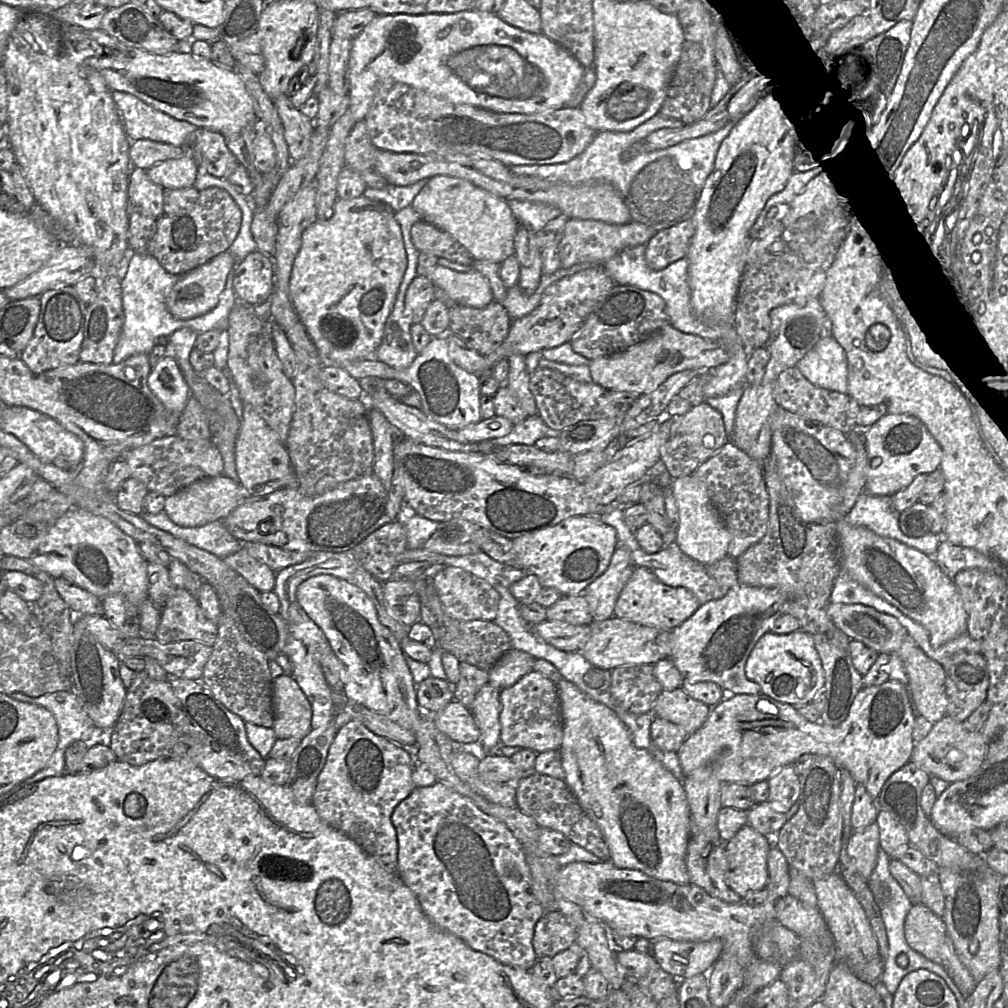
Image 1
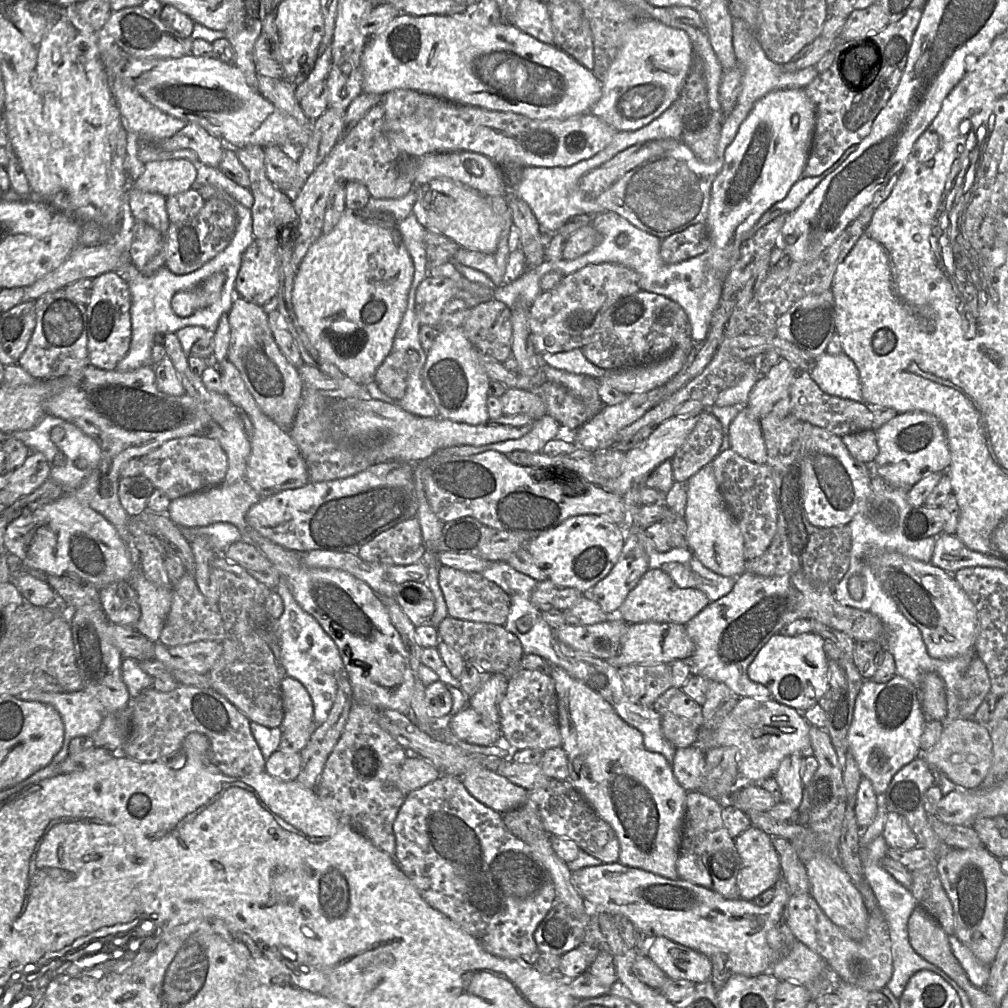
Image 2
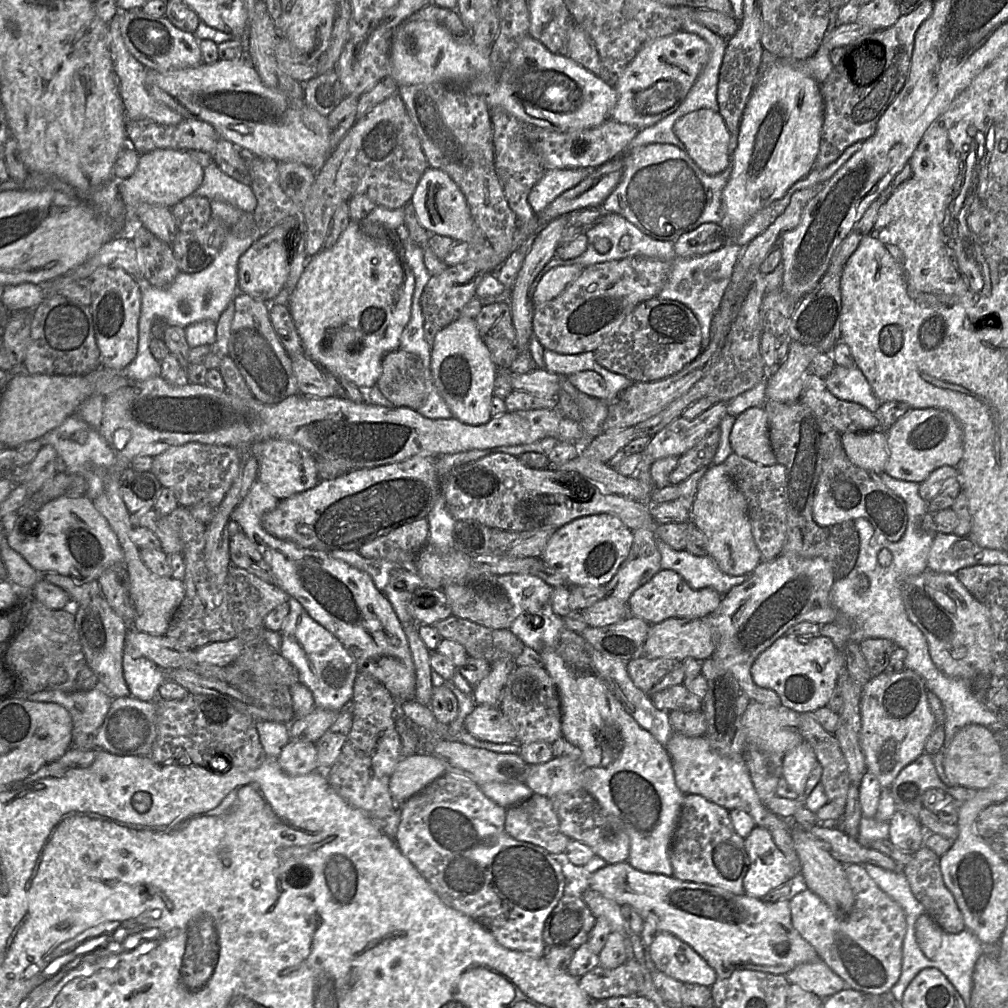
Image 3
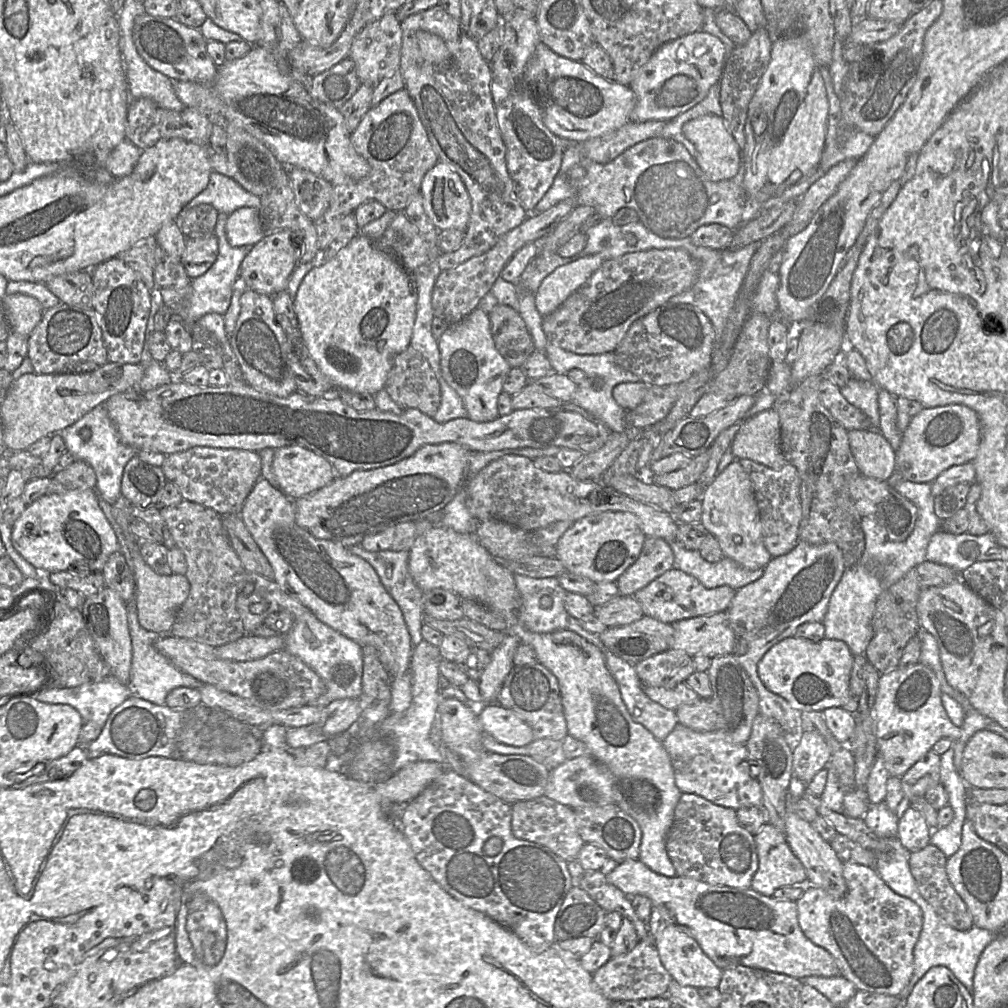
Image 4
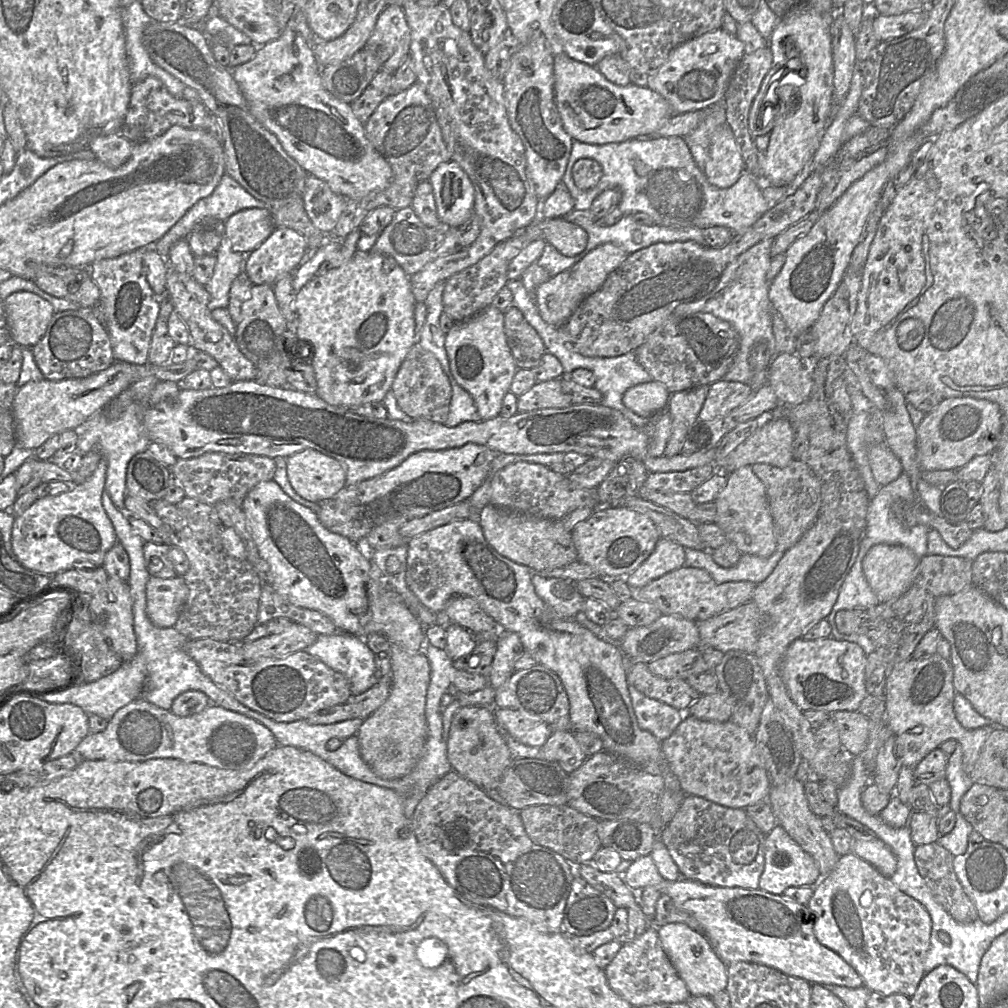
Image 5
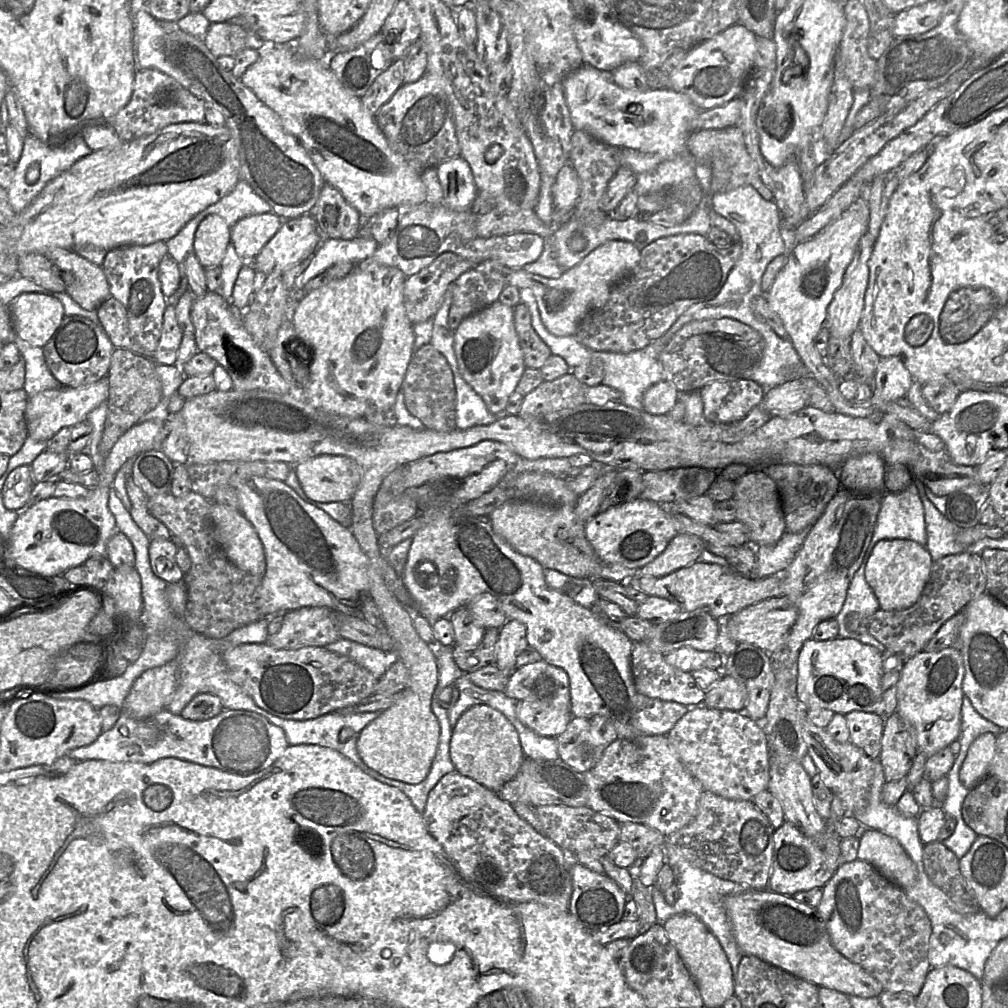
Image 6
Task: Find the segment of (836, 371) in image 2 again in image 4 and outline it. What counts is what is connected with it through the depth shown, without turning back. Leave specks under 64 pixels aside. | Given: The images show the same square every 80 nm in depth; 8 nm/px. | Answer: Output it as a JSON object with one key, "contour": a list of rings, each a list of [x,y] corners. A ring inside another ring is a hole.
{"contour":[[[852,376],[844,386],[840,387],[840,392],[850,404],[869,418],[871,430],[879,430],[879,388],[874,383]]]}

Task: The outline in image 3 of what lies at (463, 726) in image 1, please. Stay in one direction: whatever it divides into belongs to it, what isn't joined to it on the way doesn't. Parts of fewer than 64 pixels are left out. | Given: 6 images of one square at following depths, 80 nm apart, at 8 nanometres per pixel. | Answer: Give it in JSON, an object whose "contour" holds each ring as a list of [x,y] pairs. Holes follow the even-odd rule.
{"contour":[[[476,705],[466,716],[464,729],[483,741],[507,744],[516,742],[516,730],[497,706]]]}

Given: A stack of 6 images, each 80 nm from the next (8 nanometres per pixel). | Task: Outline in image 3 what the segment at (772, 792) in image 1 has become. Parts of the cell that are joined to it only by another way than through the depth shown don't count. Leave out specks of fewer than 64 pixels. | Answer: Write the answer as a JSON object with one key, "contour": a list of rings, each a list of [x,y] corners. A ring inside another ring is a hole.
{"contour":[[[803,740],[784,755],[782,778],[792,791],[799,796],[806,796],[804,795],[806,782],[816,763],[819,762],[813,749]]]}

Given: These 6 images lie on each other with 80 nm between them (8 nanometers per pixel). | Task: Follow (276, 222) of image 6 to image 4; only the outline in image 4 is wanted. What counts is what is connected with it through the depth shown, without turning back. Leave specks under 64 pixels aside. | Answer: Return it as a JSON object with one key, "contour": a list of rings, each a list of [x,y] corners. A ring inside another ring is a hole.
{"contour":[[[243,207],[228,215],[226,236],[231,246],[254,246],[266,234],[258,208]]]}

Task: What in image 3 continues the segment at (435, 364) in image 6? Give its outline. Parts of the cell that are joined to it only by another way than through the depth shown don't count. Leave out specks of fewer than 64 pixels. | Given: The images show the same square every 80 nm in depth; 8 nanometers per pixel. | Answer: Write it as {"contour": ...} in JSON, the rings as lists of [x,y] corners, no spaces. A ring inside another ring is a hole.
{"contour":[[[400,349],[387,353],[377,386],[395,406],[417,410],[427,397],[420,356]]]}

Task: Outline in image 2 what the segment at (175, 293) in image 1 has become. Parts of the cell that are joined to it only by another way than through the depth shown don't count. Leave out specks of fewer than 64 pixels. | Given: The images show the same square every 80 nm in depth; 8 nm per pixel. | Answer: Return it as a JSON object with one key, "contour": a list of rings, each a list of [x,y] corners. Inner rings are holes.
{"contour":[[[222,272],[212,274],[198,286],[185,291],[177,292],[171,300],[173,312],[179,317],[188,317],[198,309],[203,309],[213,304],[220,296],[226,276]]]}

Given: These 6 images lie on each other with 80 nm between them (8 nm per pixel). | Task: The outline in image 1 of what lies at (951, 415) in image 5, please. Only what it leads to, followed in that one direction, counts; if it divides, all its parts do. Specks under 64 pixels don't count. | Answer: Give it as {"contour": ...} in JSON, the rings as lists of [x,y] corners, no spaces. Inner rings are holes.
{"contour":[[[886,414],[863,432],[866,450],[865,490],[875,496],[892,496],[918,475],[939,469],[942,449],[927,427],[915,416]]]}

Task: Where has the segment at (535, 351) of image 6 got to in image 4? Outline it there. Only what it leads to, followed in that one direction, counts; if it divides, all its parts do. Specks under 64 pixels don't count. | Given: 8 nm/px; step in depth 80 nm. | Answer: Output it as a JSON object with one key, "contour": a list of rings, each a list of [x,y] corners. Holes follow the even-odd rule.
{"contour":[[[497,304],[488,313],[494,344],[511,368],[519,368],[535,352],[527,326],[510,306]]]}

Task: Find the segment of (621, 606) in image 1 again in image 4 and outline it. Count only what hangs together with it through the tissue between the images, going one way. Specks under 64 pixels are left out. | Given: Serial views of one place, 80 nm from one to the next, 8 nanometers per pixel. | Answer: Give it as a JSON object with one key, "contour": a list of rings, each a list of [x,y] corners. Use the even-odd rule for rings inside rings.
{"contour":[[[670,569],[633,596],[640,604],[644,616],[671,624],[682,619],[724,612],[729,608],[735,593],[736,589],[730,586],[706,588],[695,577],[678,569]]]}

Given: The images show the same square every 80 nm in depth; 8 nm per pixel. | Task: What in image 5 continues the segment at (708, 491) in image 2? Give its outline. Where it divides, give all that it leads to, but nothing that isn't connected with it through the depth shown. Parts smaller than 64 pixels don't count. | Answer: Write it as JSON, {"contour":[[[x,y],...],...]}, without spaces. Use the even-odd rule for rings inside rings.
{"contour":[[[743,466],[727,474],[726,486],[713,502],[716,504],[717,511],[714,522],[742,554],[768,557],[776,551],[777,541],[766,489],[751,466]]]}

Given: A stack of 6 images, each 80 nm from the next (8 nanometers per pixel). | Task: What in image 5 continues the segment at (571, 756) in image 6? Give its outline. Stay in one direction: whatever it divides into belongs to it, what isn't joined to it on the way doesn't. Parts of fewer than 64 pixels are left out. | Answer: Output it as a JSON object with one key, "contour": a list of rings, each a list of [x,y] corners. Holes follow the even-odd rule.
{"contour":[[[572,730],[553,732],[540,748],[542,759],[557,762],[568,774],[579,768],[587,759]]]}

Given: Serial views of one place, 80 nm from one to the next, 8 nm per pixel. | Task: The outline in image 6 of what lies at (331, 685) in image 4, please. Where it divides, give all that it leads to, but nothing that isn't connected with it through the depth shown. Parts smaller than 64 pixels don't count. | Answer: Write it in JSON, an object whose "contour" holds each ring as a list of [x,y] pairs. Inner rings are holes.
{"contour":[[[339,639],[325,648],[335,655],[347,658],[362,666],[377,679],[385,674],[397,658],[394,653],[376,650],[346,639]]]}

